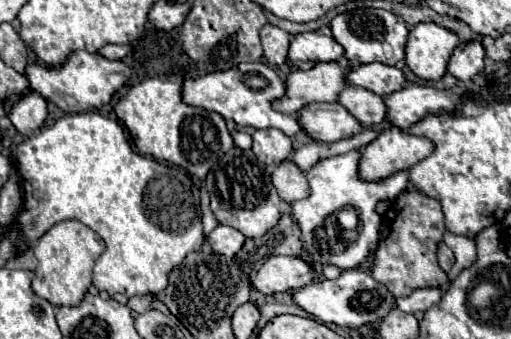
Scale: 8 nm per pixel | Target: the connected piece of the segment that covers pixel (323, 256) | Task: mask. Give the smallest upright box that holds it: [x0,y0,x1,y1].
[292,149,408,269]

